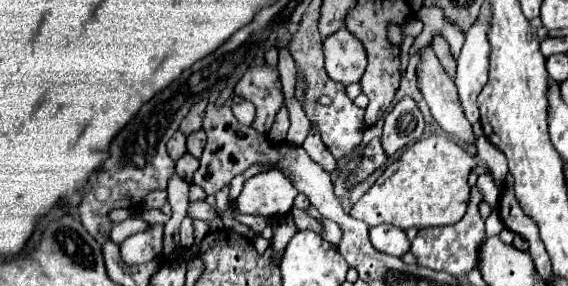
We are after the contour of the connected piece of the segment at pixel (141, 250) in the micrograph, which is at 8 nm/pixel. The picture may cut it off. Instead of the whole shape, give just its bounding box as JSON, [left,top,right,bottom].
[120,223,164,265]

